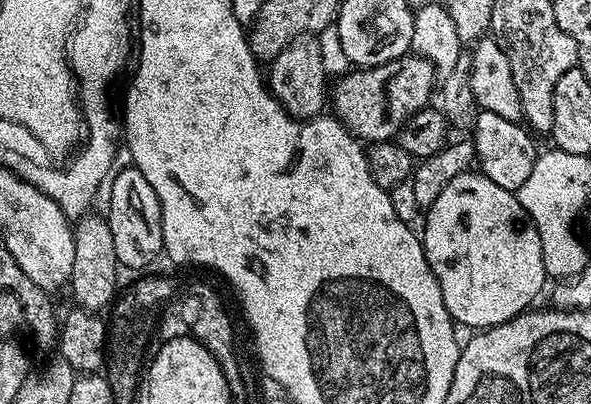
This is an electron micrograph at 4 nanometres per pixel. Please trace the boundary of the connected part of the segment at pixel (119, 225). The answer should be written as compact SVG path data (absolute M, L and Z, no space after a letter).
M127 166L123 172L115 171L113 173L112 179L109 181L108 184L108 192L110 188L110 212L107 211L105 213L106 221L108 222L108 226L112 230L112 242L116 245L116 258L118 259L119 265L123 269L126 268L146 268L149 266L150 263L153 262L154 259L157 258L158 252L159 256L160 253L163 251L162 247L162 207L160 206L160 202L156 198L156 190L152 190L152 186L148 186L148 178L144 178L144 174L140 174L140 170L133 166Z

